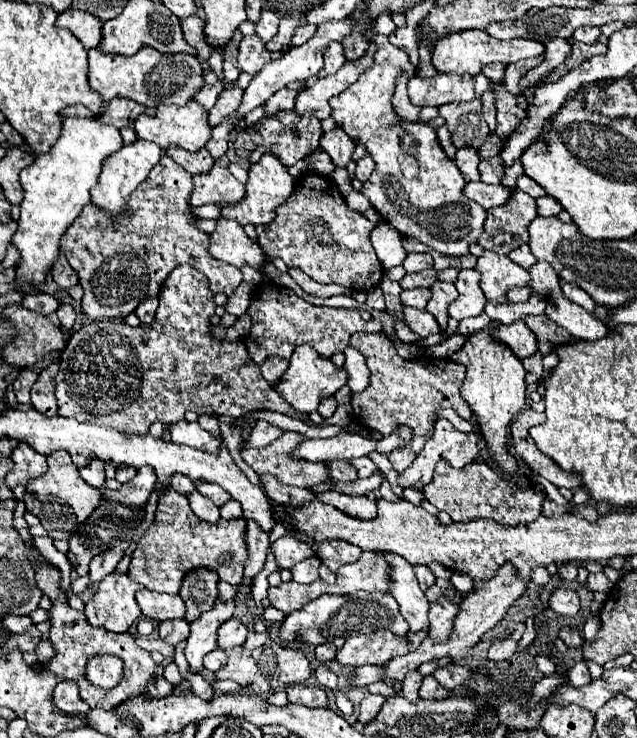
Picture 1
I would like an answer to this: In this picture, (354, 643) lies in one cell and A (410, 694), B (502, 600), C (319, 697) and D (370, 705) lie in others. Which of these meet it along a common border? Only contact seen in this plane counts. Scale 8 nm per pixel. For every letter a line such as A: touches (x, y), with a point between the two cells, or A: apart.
A: apart
B: touches (395, 657)
C: apart
D: apart

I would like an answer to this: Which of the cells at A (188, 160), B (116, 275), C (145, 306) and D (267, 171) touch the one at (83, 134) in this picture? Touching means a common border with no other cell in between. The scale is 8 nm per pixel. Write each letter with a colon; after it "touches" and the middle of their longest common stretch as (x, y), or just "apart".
A: apart
B: touches (69, 226)
C: apart
D: apart

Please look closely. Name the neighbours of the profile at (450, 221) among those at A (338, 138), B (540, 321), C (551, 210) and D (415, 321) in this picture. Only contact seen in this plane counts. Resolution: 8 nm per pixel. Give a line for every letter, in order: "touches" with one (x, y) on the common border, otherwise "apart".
A: touches (347, 133)
B: apart
C: apart
D: apart

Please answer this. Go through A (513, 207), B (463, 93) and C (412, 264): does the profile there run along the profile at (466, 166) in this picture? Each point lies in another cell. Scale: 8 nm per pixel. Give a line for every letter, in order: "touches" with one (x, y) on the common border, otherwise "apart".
A: apart
B: apart
C: apart

